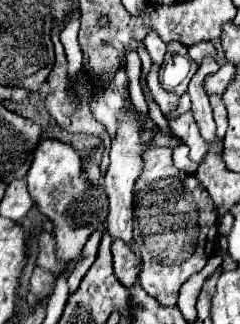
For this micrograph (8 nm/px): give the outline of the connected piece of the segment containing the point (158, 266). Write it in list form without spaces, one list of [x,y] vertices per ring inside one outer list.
[[[131,102],[139,126],[145,168],[141,178],[135,182],[135,204],[133,204],[133,240],[135,248],[141,250],[143,268],[139,274],[141,288],[155,296],[161,304],[171,306],[177,302],[181,284],[195,272],[199,272],[213,256],[213,244],[219,236],[215,204],[203,184],[187,172],[173,166],[171,148],[149,145],[158,126],[150,116],[141,120],[141,115]]]

